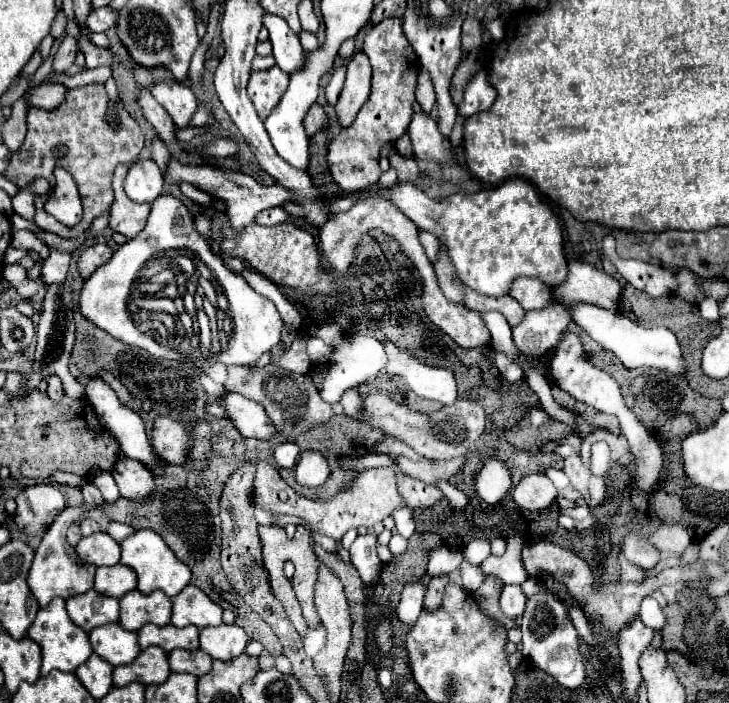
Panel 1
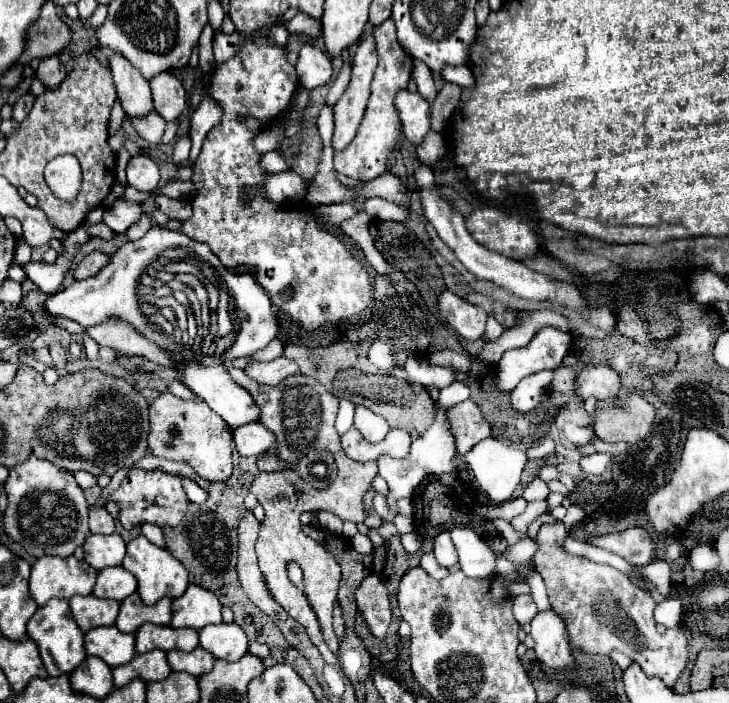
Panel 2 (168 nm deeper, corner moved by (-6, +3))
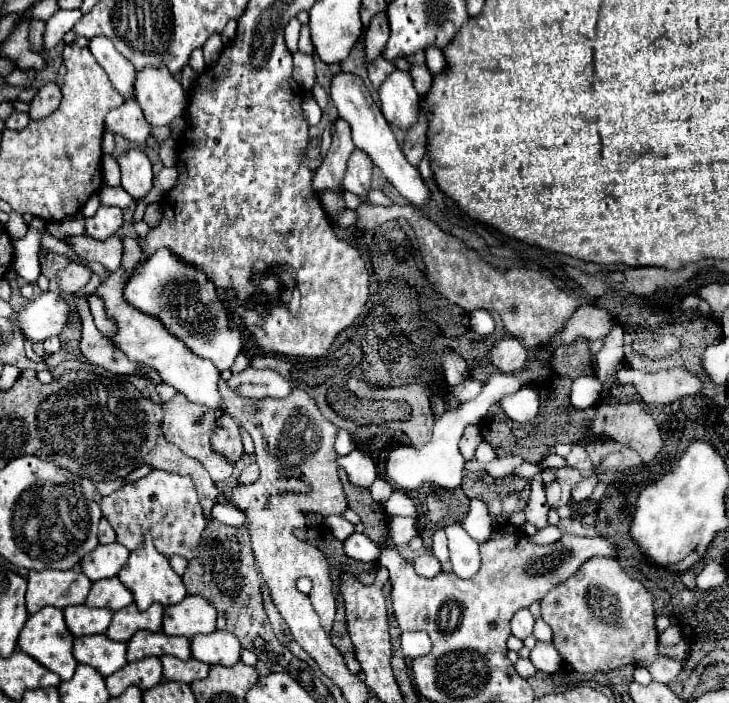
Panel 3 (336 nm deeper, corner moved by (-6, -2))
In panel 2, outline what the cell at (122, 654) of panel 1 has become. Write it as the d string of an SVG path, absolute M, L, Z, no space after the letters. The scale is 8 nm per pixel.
M100 626L92 628L86 634L86 652L90 656L102 658L110 668L128 664L134 656L134 634L124 634L116 626Z

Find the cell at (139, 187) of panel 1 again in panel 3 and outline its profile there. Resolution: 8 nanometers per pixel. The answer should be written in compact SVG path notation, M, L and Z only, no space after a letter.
M138 147L128 149L118 157L122 171L122 187L134 199L142 199L152 189L152 165L144 151Z

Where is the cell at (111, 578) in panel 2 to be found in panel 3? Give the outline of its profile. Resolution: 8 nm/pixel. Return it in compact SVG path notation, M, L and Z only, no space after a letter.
M110 577L110 579L100 579L92 585L84 605L118 611L130 603L132 603L132 593L126 587L122 587L118 577Z

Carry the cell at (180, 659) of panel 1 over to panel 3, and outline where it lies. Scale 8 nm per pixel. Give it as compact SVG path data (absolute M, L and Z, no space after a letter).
M164 655L160 657L162 661L162 667L164 667L164 677L170 679L170 681L180 681L180 683L192 683L192 681L198 681L198 679L206 679L208 675L208 665L190 657L186 661L182 659L176 659L172 655Z

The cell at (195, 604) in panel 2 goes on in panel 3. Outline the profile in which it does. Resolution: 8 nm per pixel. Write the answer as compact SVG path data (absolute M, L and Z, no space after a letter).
M186 595L180 603L164 607L162 631L192 639L198 633L212 633L216 629L216 617L216 609L204 597Z

